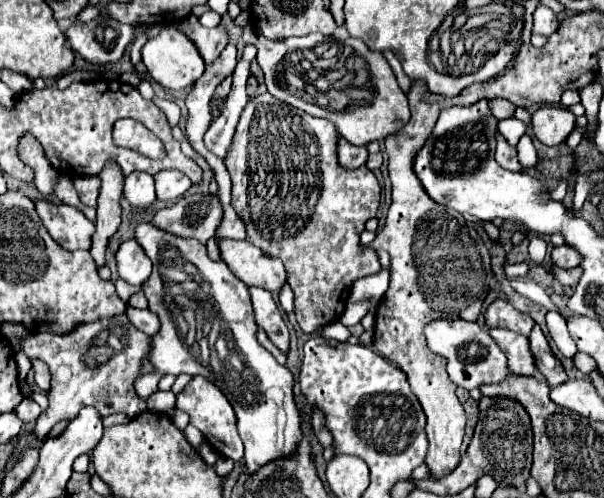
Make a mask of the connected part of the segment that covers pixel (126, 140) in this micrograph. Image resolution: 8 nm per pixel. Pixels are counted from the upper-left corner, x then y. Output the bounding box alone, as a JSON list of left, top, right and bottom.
[114,119,166,159]

